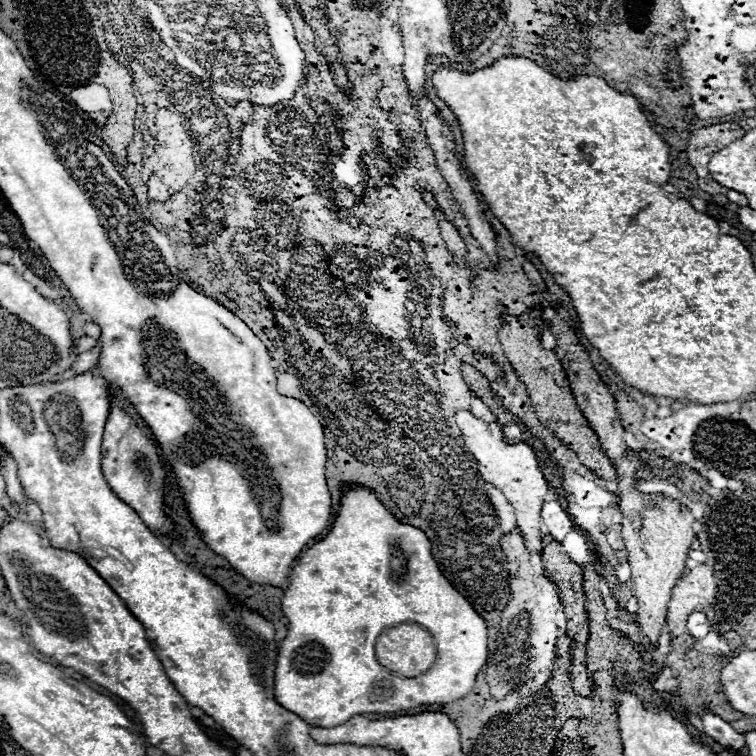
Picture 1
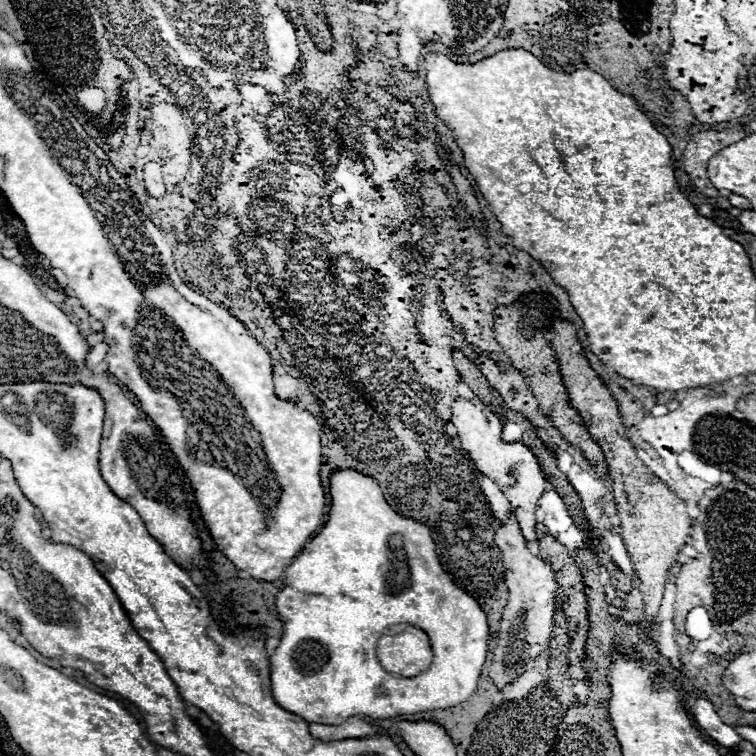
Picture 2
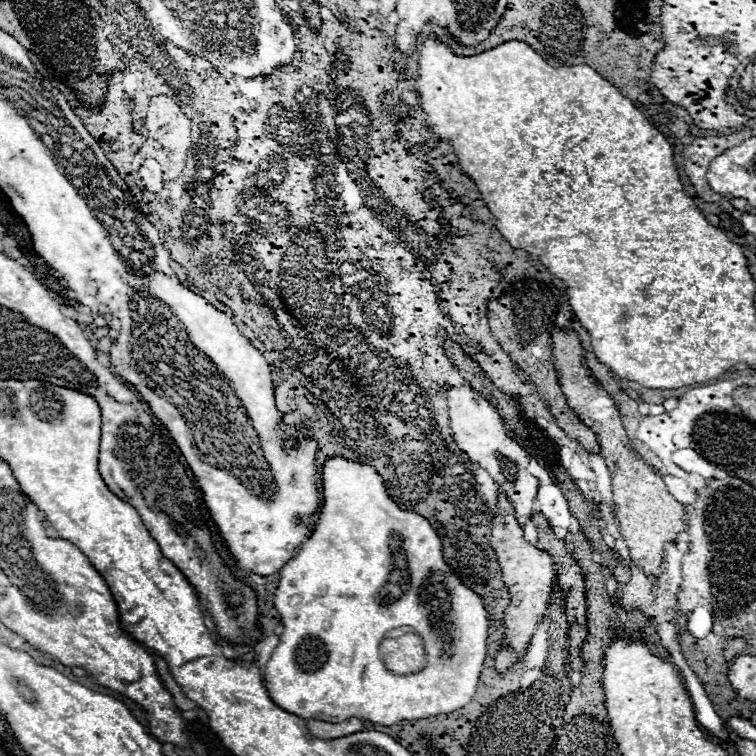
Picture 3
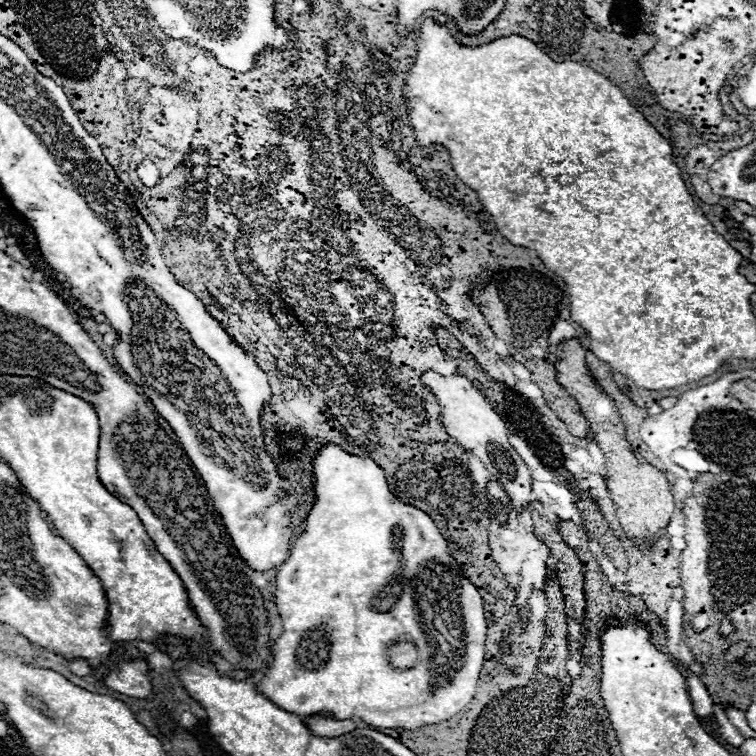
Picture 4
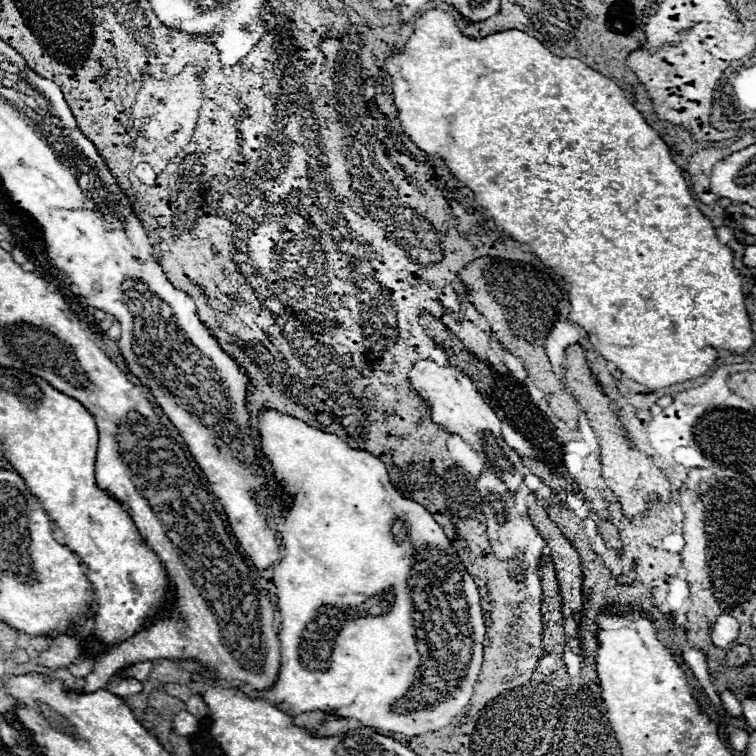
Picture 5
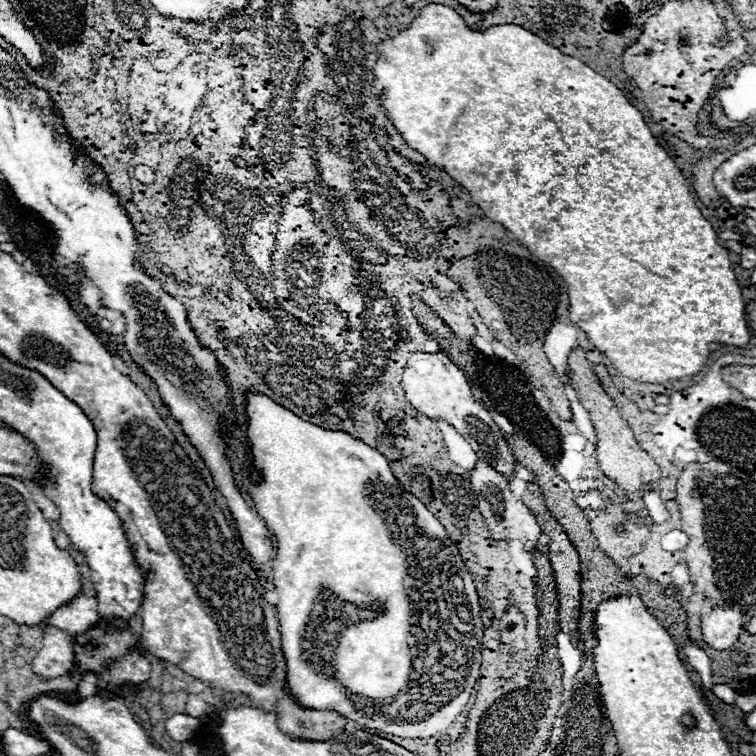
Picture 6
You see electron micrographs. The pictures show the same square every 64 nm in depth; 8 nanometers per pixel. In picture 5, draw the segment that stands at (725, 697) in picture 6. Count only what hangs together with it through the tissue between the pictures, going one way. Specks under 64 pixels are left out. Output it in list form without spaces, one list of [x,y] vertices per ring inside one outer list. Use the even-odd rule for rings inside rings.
[[[722,692],[722,694],[720,694],[720,698],[722,698],[722,702],[724,702],[726,712],[728,712],[732,718],[742,716],[742,706],[740,706],[740,702],[738,702],[730,692]]]

